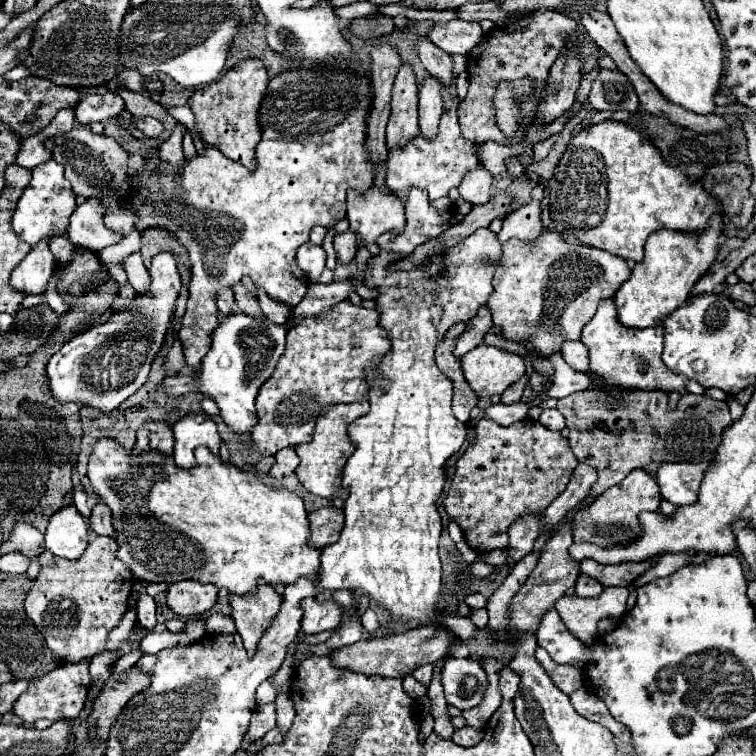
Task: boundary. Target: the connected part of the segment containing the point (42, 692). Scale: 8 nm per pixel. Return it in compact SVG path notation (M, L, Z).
M81 659L79 663L67 663L63 667L57 667L37 679L33 679L33 683L27 687L27 691L17 699L13 713L17 717L21 717L25 723L35 723L37 719L49 719L49 721L77 719L81 709L85 707L87 691L91 687L89 661L91 659Z

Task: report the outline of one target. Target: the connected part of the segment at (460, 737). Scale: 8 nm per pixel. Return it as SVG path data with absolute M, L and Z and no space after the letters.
M467 727L467 729L457 729L457 731L453 733L453 741L455 741L457 745L463 745L463 747L473 747L473 745L477 745L481 739L483 739L483 731L471 729L471 727Z

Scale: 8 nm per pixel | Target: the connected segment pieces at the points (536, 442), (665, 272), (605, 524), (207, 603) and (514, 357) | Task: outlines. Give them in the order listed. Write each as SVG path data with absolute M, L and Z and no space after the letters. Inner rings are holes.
M479 419L475 431L477 443L471 443L457 459L455 477L445 497L445 511L463 529L469 547L485 555L485 551L507 549L509 527L525 515L543 513L565 491L577 459L559 431L549 431L533 419L507 427L491 419Z
M713 215L699 235L671 231L665 227L651 233L645 243L643 261L633 265L631 277L615 293L619 321L635 329L655 327L663 321L665 315L681 307L689 299L693 285L699 281L699 277L707 273L707 269L717 259L721 233L723 233L721 215Z
M633 469L619 485L613 485L601 499L593 501L589 507L577 511L573 539L575 543L597 543L601 547L613 547L623 543L633 543L643 535L639 513L641 511L659 511L661 493L655 477L651 477L645 469Z
M195 579L177 581L167 591L167 605L181 617L199 615L215 605L217 591L219 589L213 583L199 583Z
M477 345L461 357L463 375L479 397L501 395L525 373L525 363L517 353L491 345Z

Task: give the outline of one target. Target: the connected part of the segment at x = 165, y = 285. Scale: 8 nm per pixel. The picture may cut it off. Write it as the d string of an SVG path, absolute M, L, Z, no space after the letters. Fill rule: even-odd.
M159 253L147 271L151 285L137 295L137 299L147 299L145 303L129 303L105 323L93 325L85 333L77 333L49 359L47 377L51 393L61 403L75 401L79 405L91 405L101 413L111 413L147 381L151 363L165 343L165 333L171 325L175 301L181 291L181 277L171 253Z

